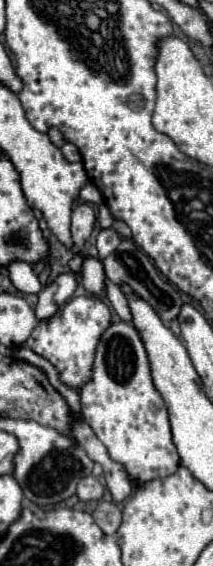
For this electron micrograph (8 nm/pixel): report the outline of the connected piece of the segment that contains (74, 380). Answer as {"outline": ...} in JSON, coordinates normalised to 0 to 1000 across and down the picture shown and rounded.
{"outline":[[[352,525],[230,571],[174,571],[127,599],[127,613],[239,638],[239,645],[258,645],[258,652],[277,655],[296,677],[371,687],[427,666],[446,613],[465,592],[512,578],[512,567],[512,542],[465,525]]]}

